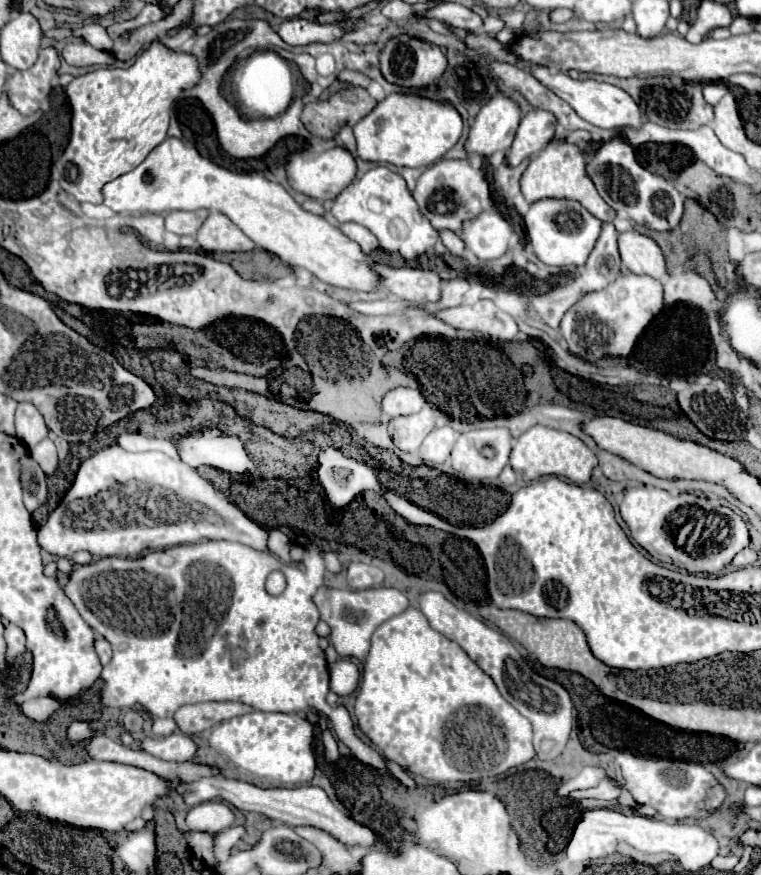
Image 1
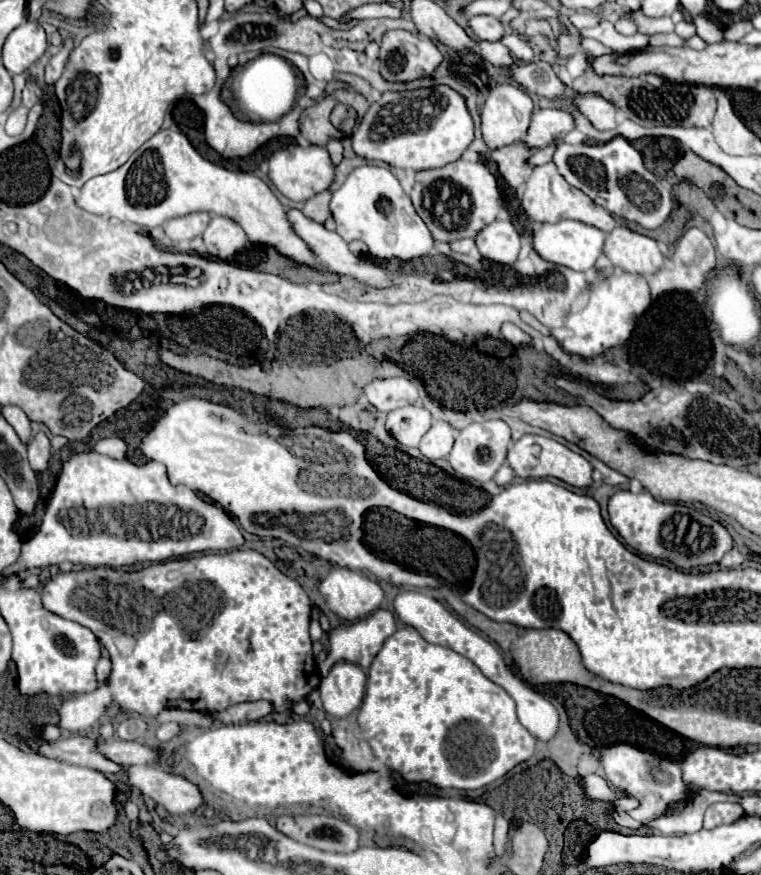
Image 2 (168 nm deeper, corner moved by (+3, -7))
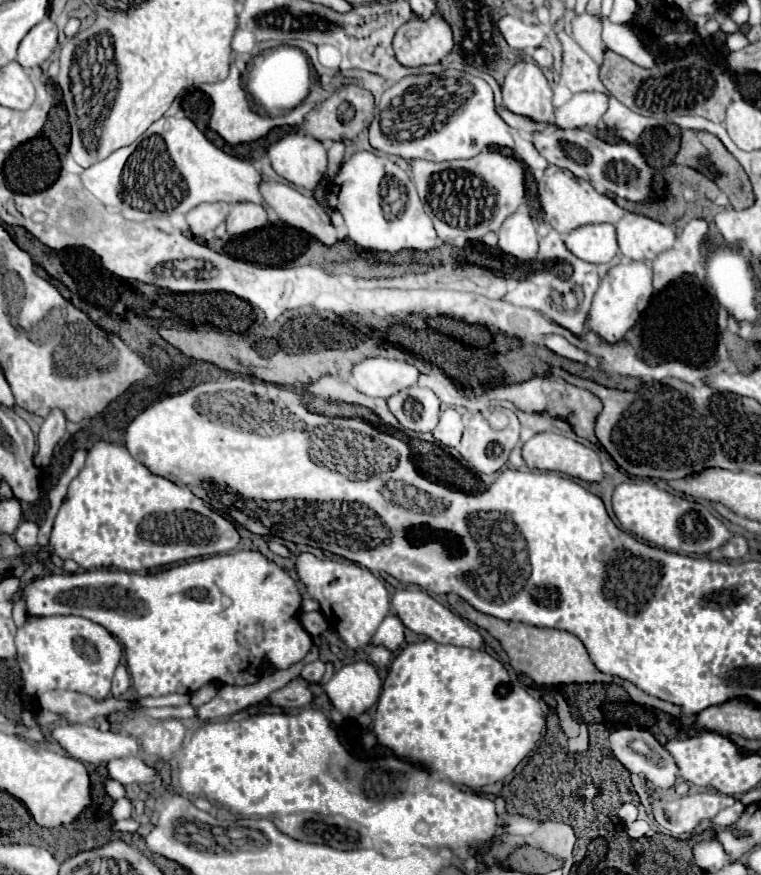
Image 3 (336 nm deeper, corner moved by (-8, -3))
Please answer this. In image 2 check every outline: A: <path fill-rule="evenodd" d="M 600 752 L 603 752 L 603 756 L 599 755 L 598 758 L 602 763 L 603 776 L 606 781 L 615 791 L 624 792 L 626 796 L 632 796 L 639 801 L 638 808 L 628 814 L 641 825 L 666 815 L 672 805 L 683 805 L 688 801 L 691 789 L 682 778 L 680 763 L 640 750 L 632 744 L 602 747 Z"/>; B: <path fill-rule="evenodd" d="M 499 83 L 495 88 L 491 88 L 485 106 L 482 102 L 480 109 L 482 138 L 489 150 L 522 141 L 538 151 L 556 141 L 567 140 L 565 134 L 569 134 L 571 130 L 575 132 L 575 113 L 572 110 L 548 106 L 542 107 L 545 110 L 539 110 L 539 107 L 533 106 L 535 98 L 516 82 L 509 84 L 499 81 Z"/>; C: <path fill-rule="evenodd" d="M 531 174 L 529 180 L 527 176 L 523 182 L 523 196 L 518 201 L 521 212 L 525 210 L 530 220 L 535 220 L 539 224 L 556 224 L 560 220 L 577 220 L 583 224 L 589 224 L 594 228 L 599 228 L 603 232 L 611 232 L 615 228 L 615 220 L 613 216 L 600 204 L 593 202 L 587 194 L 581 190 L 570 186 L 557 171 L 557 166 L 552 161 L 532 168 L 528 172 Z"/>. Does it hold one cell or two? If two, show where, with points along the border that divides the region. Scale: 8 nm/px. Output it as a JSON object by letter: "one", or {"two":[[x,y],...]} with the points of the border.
{"A":"one","B":{"two":[[535,107],[529,124],[522,141]]},"C":"one"}

